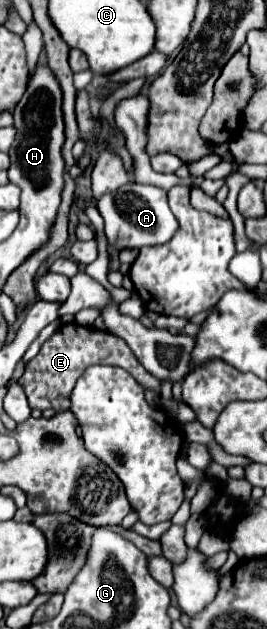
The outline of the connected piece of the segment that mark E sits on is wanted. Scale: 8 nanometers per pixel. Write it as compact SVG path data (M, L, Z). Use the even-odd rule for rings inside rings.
M63 324L61 328L57 328L57 332L41 346L39 354L25 366L25 374L19 378L19 384L25 388L32 409L55 408L59 412L65 412L69 410L69 394L77 378L91 364L111 364L125 368L133 378L139 380L141 386L159 392L159 380L147 374L143 366L139 366L139 360L135 358L135 354L131 354L131 348L121 338L115 338L113 334L99 332L95 328L87 328L81 324Z

